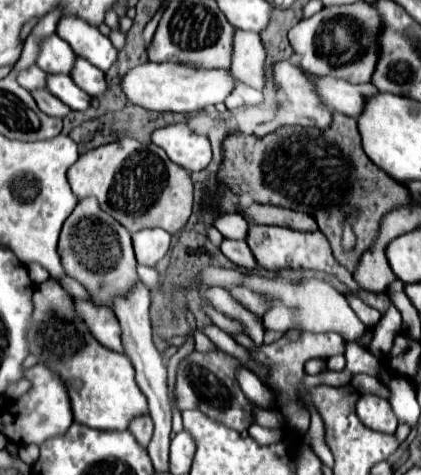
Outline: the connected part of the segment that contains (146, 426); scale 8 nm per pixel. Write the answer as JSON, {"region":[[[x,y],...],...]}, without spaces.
{"region":[[[139,415],[129,423],[129,431],[135,435],[135,439],[147,447],[149,445],[149,437],[153,435],[153,423],[149,415]]]}

